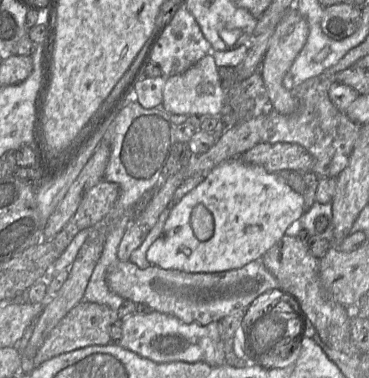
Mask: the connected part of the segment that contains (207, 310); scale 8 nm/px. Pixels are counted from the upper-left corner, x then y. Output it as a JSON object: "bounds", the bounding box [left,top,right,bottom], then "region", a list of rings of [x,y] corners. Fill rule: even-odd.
{"bounds":[106,260,281,325],"region":[[[116,260],[107,272],[106,283],[112,292],[124,300],[147,304],[153,310],[175,316],[184,323],[197,322],[200,325],[218,322],[236,309],[248,308],[266,291],[281,289],[278,280],[261,260],[252,261],[238,269],[216,273],[188,273],[162,269],[155,265],[140,269],[129,260]]]}

